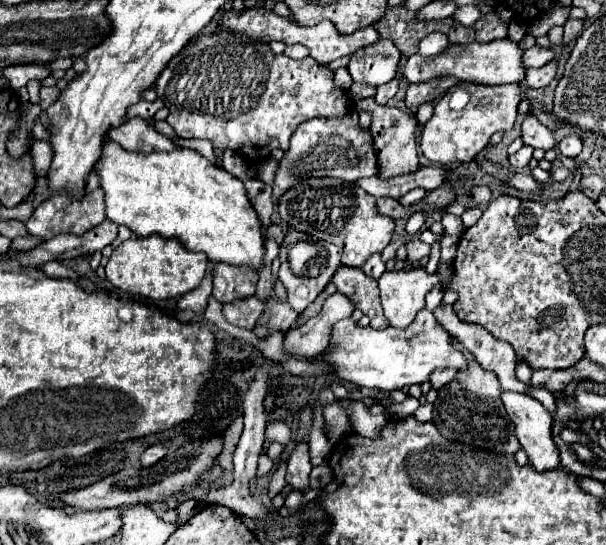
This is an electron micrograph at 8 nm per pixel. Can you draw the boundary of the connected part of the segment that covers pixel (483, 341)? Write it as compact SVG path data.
M439 304L435 310L433 310L435 318L445 326L445 330L451 334L451 336L457 336L457 340L461 340L467 350L475 356L475 360L485 368L485 370L491 370L497 374L499 378L499 384L503 390L515 390L515 392L527 392L527 384L523 384L521 380L517 380L515 376L515 352L513 348L507 344L507 342L501 342L501 340L495 340L483 326L475 326L475 324L467 324L467 322L461 322L453 310L453 306L445 306L445 304Z

